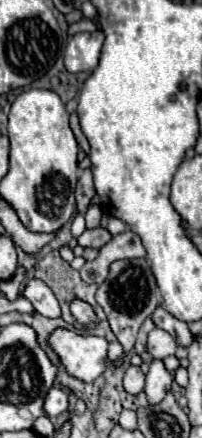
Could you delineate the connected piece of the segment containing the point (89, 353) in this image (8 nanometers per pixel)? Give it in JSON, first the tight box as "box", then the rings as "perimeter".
{"box":[48,327,108,383],"perimeter":[[[58,327],[48,335],[48,345],[66,373],[84,383],[92,383],[106,369],[108,341],[104,337]]]}

